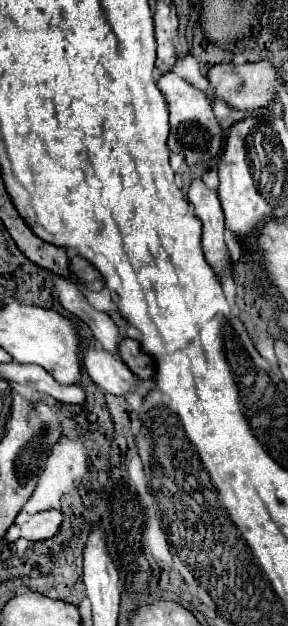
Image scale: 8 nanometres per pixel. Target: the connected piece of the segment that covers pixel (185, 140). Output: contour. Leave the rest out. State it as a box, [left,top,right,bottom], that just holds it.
[157,71,223,165]

